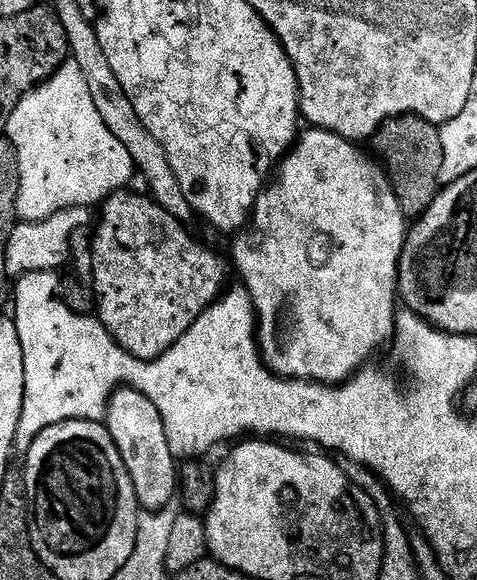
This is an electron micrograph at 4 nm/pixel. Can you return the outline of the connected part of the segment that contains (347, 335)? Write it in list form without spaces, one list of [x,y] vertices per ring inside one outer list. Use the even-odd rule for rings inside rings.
[[[310,126],[307,129],[307,132],[305,129],[299,135],[296,143],[287,151],[286,155],[281,157],[276,168],[276,175],[262,189],[255,208],[250,213],[248,223],[237,233],[236,239],[238,241],[234,244],[234,262],[238,266],[239,274],[242,275],[241,283],[249,290],[250,297],[254,299],[255,307],[258,309],[260,342],[271,367],[288,376],[307,376],[313,380],[341,382],[353,376],[359,368],[369,361],[366,359],[389,336],[391,339],[395,335],[396,317],[399,315],[398,304],[400,308],[398,273],[402,267],[402,252],[406,248],[408,235],[406,215],[408,212],[389,171],[373,155],[370,157],[368,153],[361,152],[354,145],[357,143],[341,132],[321,126]]]

